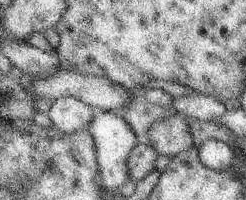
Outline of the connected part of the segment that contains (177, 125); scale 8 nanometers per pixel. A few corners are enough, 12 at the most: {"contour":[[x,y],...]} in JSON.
{"contour":[[184,116],[154,125],[147,139],[170,158],[195,144]]}

